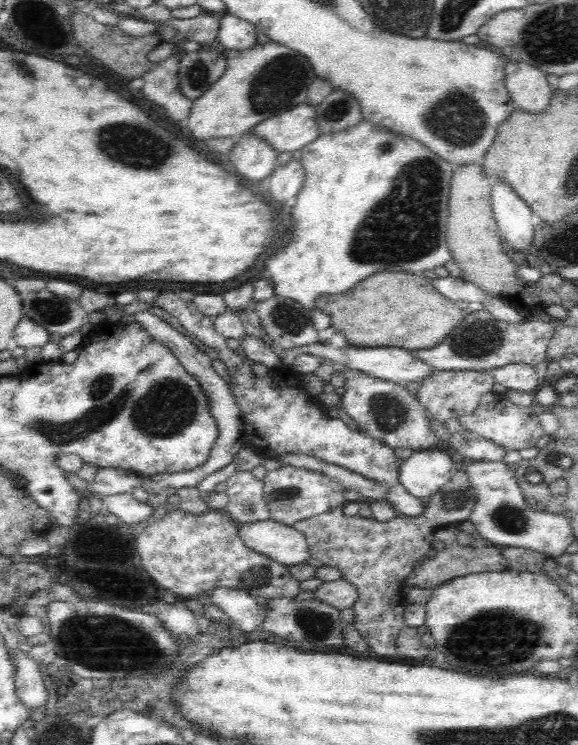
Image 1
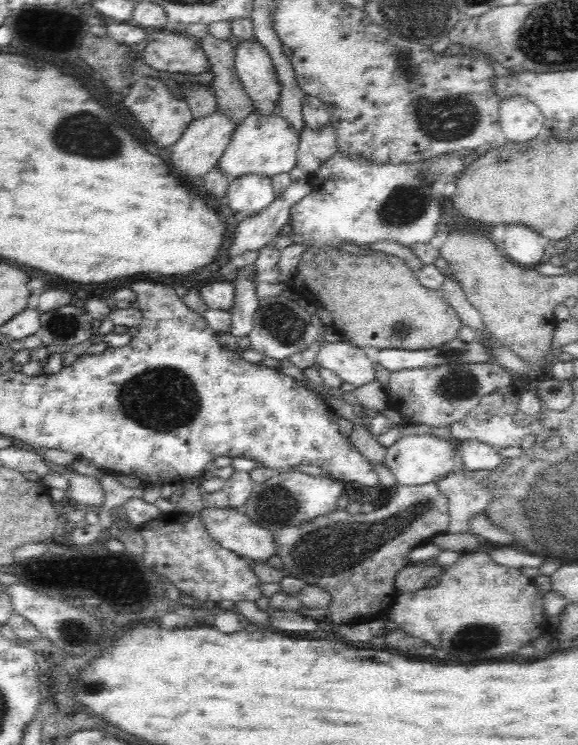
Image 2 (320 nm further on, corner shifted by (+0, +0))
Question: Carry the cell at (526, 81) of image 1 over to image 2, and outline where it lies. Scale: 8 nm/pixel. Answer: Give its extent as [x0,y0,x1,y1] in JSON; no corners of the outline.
[498,97,545,144]

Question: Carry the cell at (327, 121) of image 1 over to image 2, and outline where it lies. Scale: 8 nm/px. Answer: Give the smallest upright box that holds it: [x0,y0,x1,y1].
[296,126,336,176]

